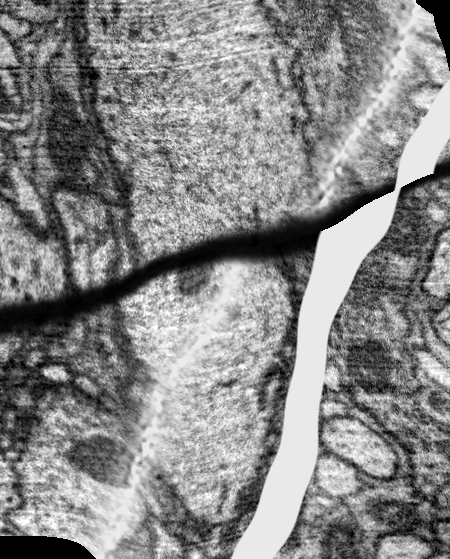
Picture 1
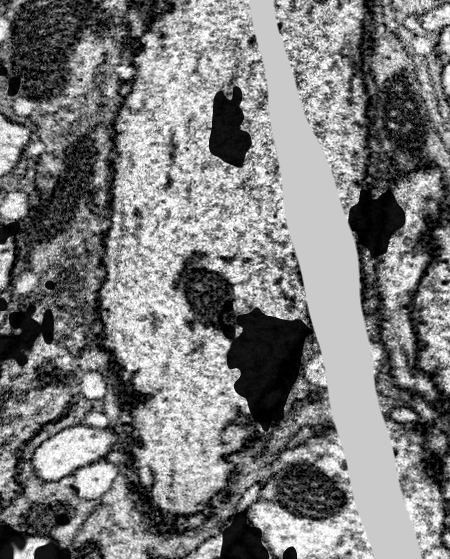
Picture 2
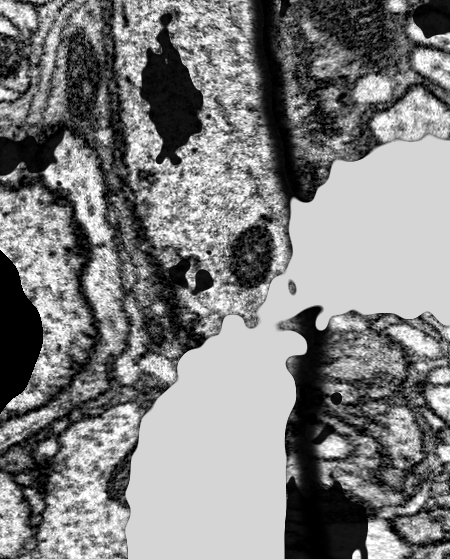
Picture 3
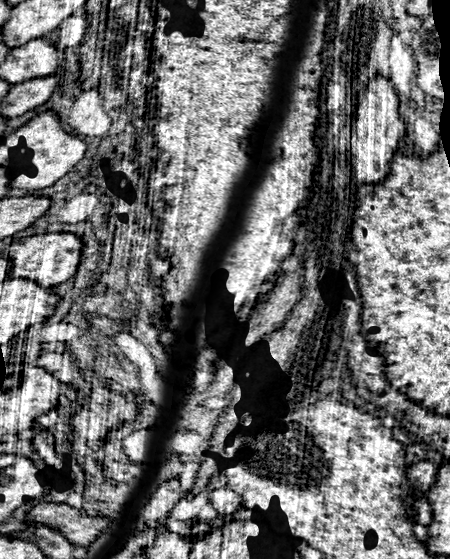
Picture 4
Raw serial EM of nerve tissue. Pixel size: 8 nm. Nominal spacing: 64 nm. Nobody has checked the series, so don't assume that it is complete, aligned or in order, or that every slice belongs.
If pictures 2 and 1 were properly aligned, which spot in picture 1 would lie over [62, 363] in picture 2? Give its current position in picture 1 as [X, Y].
[356, 350]

